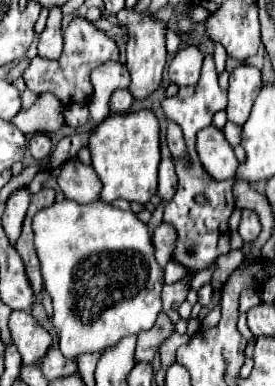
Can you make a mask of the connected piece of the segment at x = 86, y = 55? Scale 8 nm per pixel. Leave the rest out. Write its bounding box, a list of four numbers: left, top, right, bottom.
[23,17,119,107]

